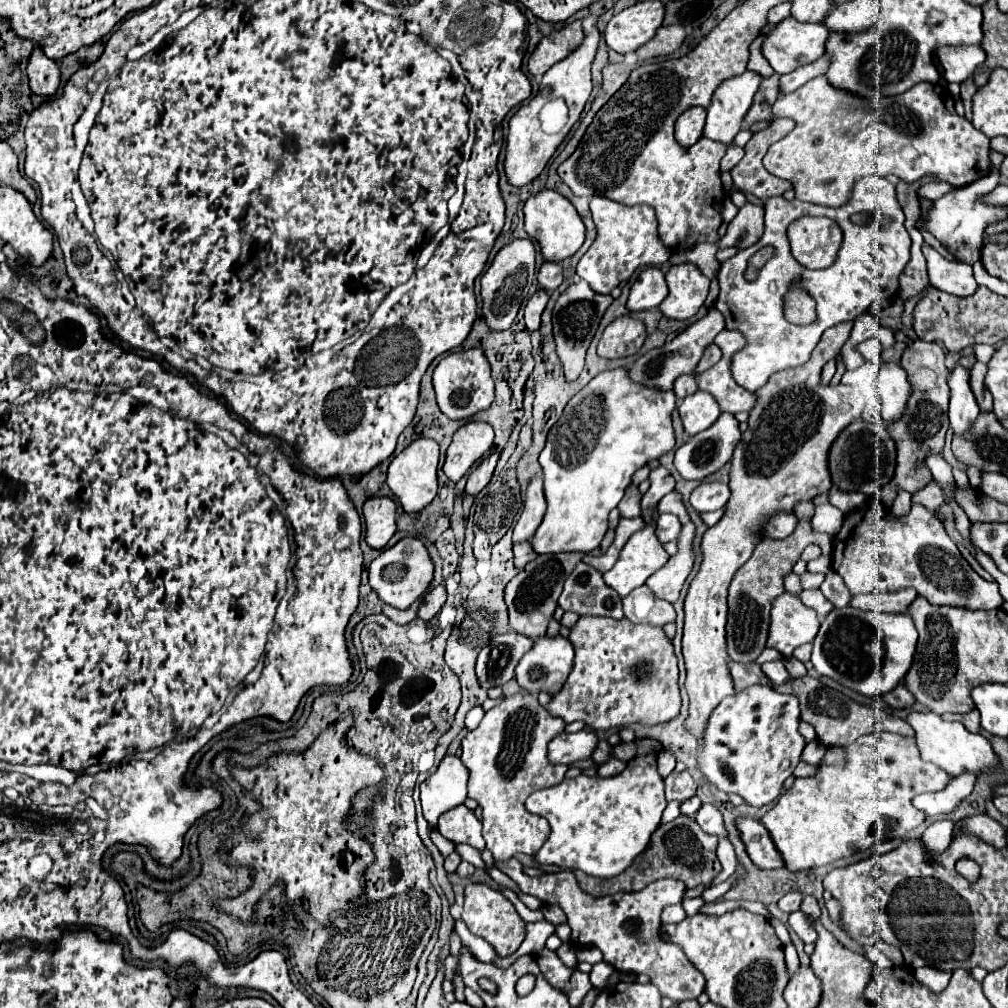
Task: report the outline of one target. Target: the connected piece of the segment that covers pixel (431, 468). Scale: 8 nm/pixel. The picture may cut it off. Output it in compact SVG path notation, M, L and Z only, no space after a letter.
M416 439L400 455L392 459L388 467L386 483L392 489L392 493L398 497L406 513L422 511L436 497L436 491L438 491L436 467L438 467L438 443L432 439Z

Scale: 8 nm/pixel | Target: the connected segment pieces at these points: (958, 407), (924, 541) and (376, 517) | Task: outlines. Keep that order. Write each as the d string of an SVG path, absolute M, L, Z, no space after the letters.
M956 365L950 373L950 427L954 435L964 435L970 431L974 421L980 415L974 393L968 385L968 369Z
M872 503L863 505L860 511L846 515L842 531L838 537L834 537L834 551L832 551L832 567L838 575L842 575L846 587L852 591L852 595L858 593L874 593L874 591L898 591L912 587L918 591L920 597L928 599L932 605L952 605L962 607L970 611L986 611L986 609L998 609L1002 607L1004 599L998 593L996 581L982 579L968 561L960 555L954 541L948 537L942 521L922 505L912 505L910 513L902 519L892 517L890 513L884 513L882 505Z
M370 497L364 503L366 543L372 549L384 549L396 533L396 505L390 497Z

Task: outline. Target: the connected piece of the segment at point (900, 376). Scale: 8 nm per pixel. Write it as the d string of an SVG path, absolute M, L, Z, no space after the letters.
M884 361L882 371L878 375L878 393L882 401L882 419L888 425L896 417L902 415L902 409L906 407L906 397L910 395L910 383L908 373L900 363Z

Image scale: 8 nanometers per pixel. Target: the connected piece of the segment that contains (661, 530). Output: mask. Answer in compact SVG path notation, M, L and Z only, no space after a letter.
M662 513L660 519L658 519L658 527L656 527L656 537L660 543L668 543L668 541L674 541L678 539L682 531L682 523L676 515L672 513Z

